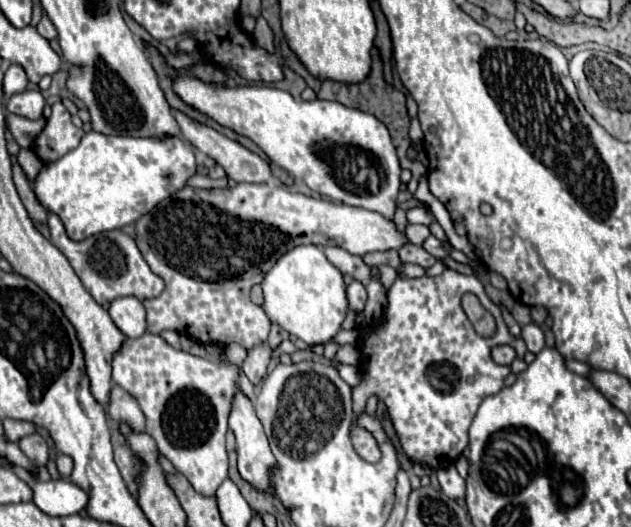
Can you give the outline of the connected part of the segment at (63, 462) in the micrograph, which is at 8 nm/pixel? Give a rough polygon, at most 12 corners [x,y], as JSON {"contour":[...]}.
{"contour":[[58,453],[56,467],[60,479],[70,479],[72,457]]}

